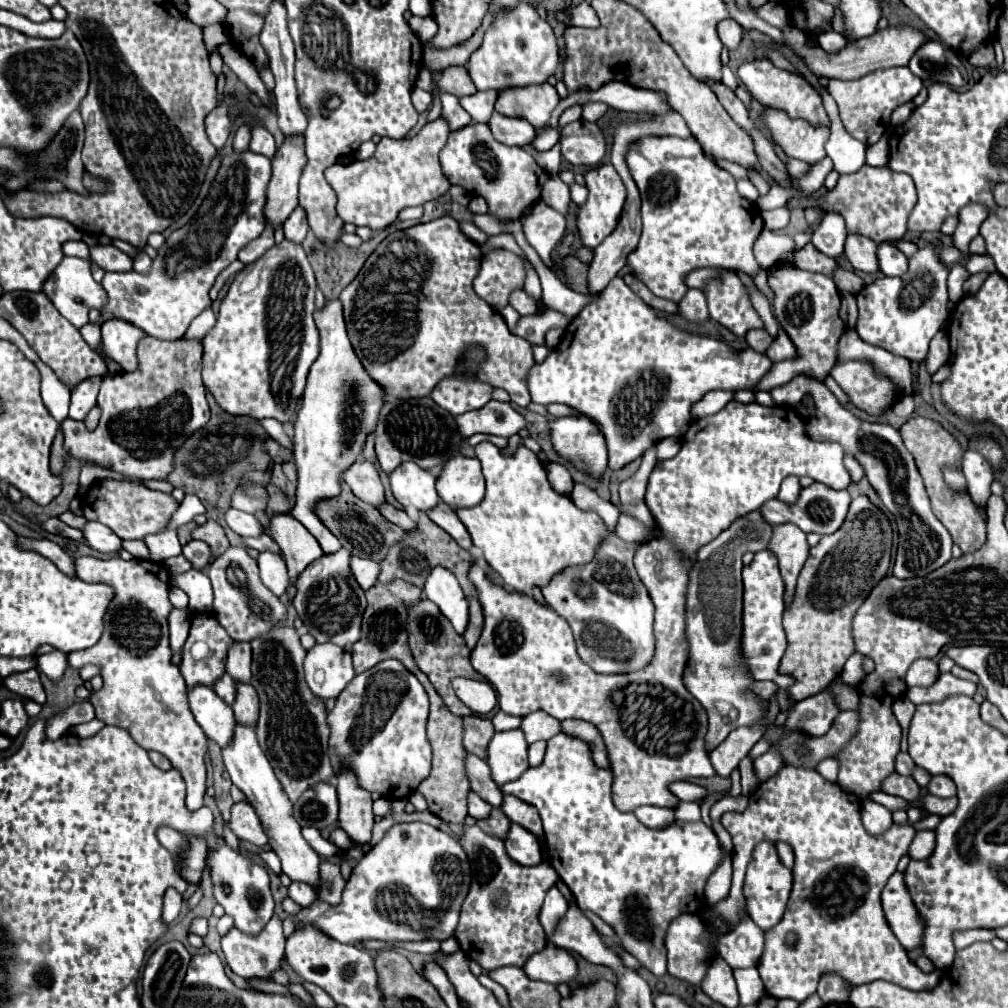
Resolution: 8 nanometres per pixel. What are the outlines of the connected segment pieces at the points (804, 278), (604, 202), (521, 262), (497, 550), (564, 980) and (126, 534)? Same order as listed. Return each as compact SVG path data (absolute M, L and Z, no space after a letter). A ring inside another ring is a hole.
M782 264L772 276L768 276L768 282L776 294L776 316L780 318L786 334L796 344L797 356L793 360L774 363L772 370L768 372L768 378L760 382L760 390L768 392L770 388L782 386L800 374L824 380L836 363L836 342L846 330L844 322L838 316L840 294L834 280L824 274L804 272L794 266Z
M612 164L596 166L588 170L584 178L586 178L586 188L588 188L588 200L578 210L578 230L582 236L582 244L588 248L596 248L616 228L616 222L620 218L620 212L626 200L626 188Z
M494 248L484 254L480 274L474 280L474 292L492 308L502 310L514 290L524 286L526 256L518 256L504 248Z
M482 440L480 444L476 444L476 458L482 462L482 472L486 478L486 498L474 508L456 508L456 514L468 528L474 546L482 550L484 560L506 586L518 592L528 592L532 586L544 588L558 572L570 566L588 564L596 558L596 552L608 536L604 520L596 512L580 510L568 494L558 494L548 482L544 464L532 450L522 446L514 456L502 456L496 444L492 444L490 440Z
M546 946L546 950L534 954L524 972L532 980L546 980L552 984L570 984L578 978L578 964L570 952L556 946Z
M104 478L100 482L94 482L80 496L80 508L86 520L94 520L112 528L122 540L142 540L150 534L158 534L168 528L172 514L178 510L178 502L172 494L152 490L140 480Z

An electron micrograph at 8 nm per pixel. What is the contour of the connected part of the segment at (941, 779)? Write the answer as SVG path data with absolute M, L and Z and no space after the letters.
M934 776L932 782L928 784L928 790L930 790L930 794L934 794L938 798L952 798L952 796L956 796L956 784L948 776Z

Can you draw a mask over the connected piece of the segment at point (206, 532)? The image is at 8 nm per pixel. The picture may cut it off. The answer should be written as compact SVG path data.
M208 520L204 526L198 526L198 528L192 532L192 538L204 540L204 542L210 546L210 550L212 550L214 556L226 552L228 546L230 546L224 528L222 528L216 520Z

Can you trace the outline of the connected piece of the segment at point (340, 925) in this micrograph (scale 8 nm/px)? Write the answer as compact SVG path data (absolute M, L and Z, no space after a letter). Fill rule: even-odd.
M424 822L394 824L352 870L342 902L330 906L316 900L312 906L300 910L296 928L314 924L330 938L344 944L358 944L364 940L446 940L456 932L470 882L472 870L468 856L454 838Z

